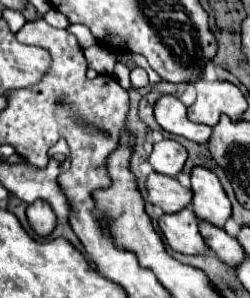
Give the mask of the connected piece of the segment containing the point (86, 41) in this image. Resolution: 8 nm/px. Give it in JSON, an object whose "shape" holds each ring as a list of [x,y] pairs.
{"shape":[[[72,24],[70,28],[68,28],[68,32],[72,32],[74,36],[76,36],[76,40],[78,40],[78,44],[80,44],[80,48],[90,48],[90,46],[94,45],[96,42],[96,38],[92,38],[92,32],[86,28],[86,26],[80,26],[80,24]]]}

